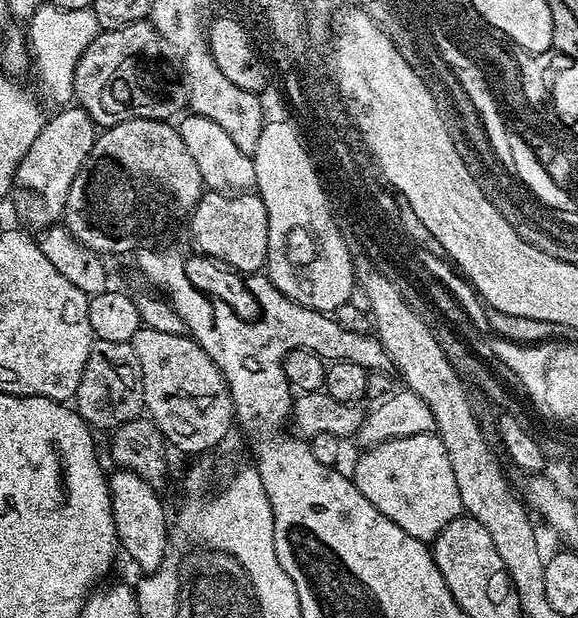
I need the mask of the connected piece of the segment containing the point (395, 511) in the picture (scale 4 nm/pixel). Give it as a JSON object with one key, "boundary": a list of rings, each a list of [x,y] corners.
{"boundary":[[[436,433],[419,436],[403,436],[387,440],[378,446],[368,447],[365,455],[351,470],[354,484],[403,532],[429,544],[438,532],[447,528],[451,520],[462,517],[459,484],[455,484],[455,472],[451,472],[451,460],[447,460],[447,448],[443,448]]]}

